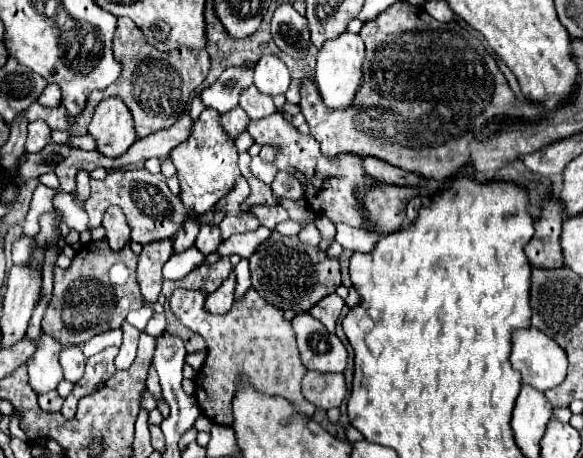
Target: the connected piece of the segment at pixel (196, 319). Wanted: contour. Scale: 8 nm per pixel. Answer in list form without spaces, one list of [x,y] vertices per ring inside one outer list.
[[[177,288],[169,298],[171,310],[181,318],[181,322],[193,332],[201,334],[207,342],[207,360],[195,384],[195,398],[203,414],[215,424],[231,426],[231,396],[235,390],[235,376],[245,372],[249,374],[249,380],[253,382],[253,386],[257,386],[257,390],[289,398],[293,404],[297,404],[297,410],[301,414],[311,416],[315,412],[315,406],[301,392],[301,380],[307,370],[299,360],[295,330],[283,316],[283,310],[263,300],[255,288],[249,288],[241,298],[233,302],[229,312],[211,314],[205,308],[207,296],[209,294],[205,290]]]

